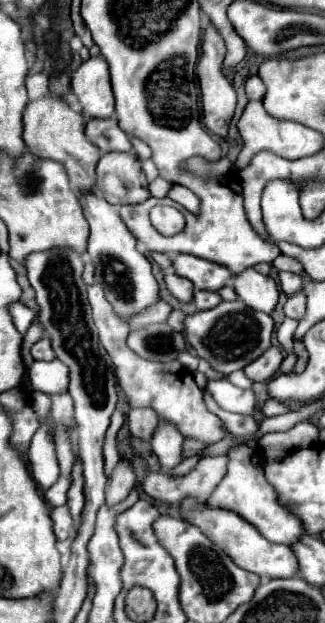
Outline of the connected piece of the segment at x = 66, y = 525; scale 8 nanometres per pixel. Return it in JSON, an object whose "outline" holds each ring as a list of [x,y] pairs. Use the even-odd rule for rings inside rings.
{"outline":[[[58,506],[58,508],[50,508],[50,518],[54,522],[54,534],[58,542],[68,540],[70,530],[72,530],[72,518],[68,512],[68,506]]]}

